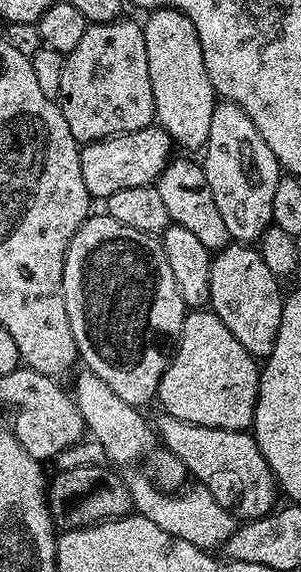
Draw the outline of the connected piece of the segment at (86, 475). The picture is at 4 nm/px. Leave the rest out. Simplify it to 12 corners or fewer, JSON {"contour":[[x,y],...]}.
{"contour":[[114,468],[58,471],[47,486],[56,530],[132,512]]}

